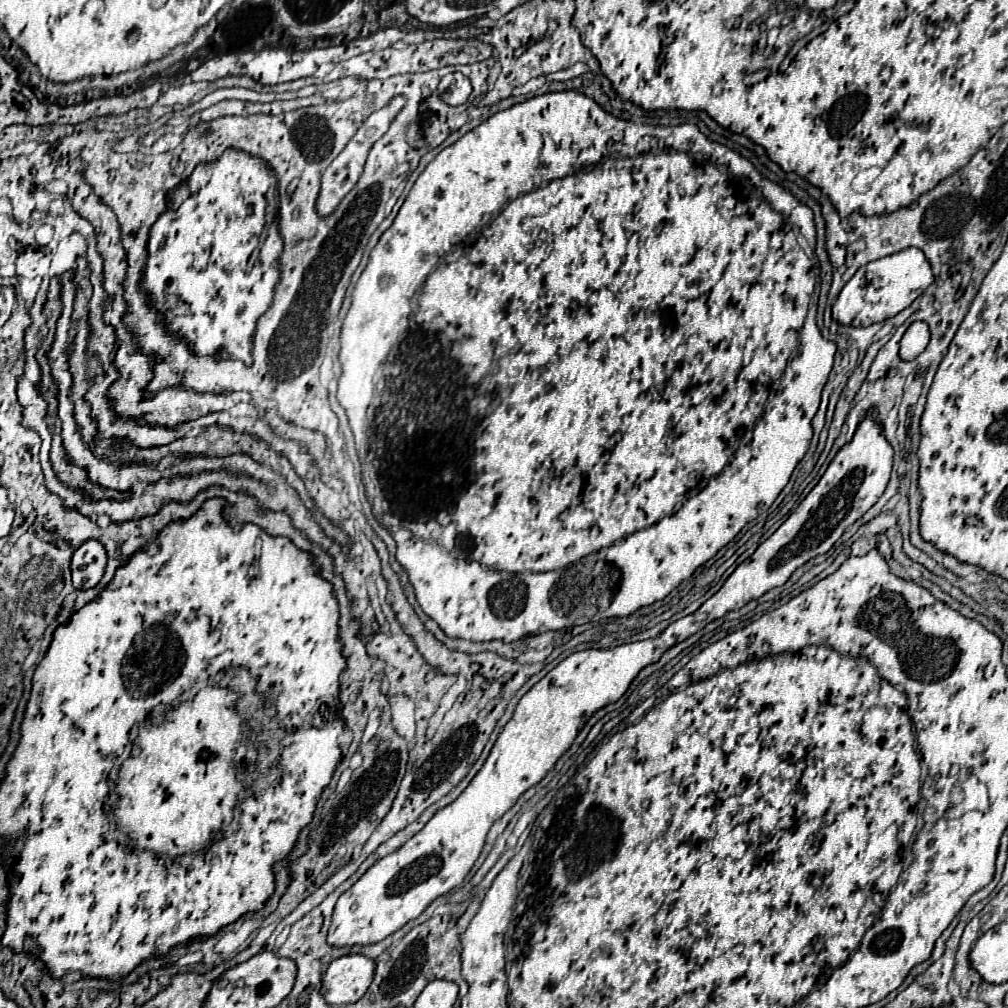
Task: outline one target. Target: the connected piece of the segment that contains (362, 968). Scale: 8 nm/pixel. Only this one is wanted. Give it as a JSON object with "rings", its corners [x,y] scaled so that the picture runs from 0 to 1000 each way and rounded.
{"rings":[[[358,945],[340,947],[324,959],[320,967],[318,987],[326,997],[342,997],[356,993],[366,981],[372,965],[372,953]]]}

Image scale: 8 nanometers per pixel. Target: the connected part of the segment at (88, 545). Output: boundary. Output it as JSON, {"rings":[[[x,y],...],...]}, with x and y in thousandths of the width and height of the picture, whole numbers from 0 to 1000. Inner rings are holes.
{"rings":[[[86,535],[72,547],[70,555],[70,568],[72,568],[72,580],[74,584],[88,584],[98,578],[98,574],[104,568],[106,559],[106,547],[100,543],[96,535]]]}

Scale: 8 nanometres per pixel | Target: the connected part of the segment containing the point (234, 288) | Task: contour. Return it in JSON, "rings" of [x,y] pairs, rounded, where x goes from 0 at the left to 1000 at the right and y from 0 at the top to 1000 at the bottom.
{"rings":[[[225,148],[219,158],[207,164],[195,164],[189,172],[189,193],[178,207],[162,211],[148,229],[148,259],[144,265],[142,287],[150,293],[160,311],[166,309],[166,295],[178,295],[188,303],[186,313],[164,313],[168,326],[188,338],[195,352],[221,348],[225,354],[239,356],[249,362],[249,332],[259,311],[265,309],[271,297],[271,287],[277,279],[275,255],[281,239],[275,229],[275,215],[267,213],[265,191],[273,184],[261,158],[241,150]]]}

